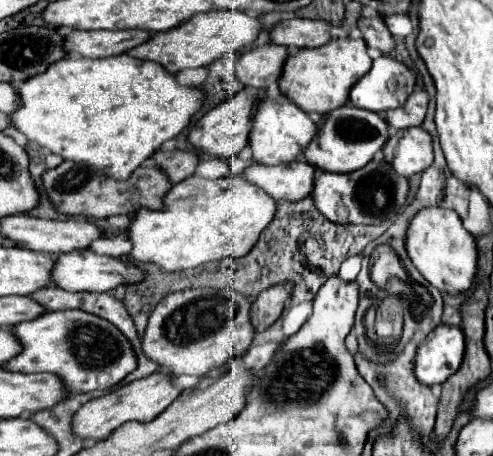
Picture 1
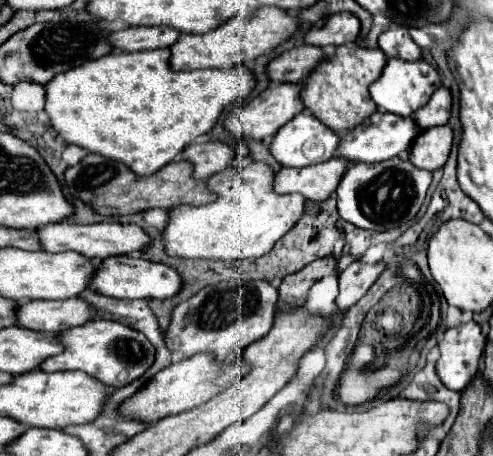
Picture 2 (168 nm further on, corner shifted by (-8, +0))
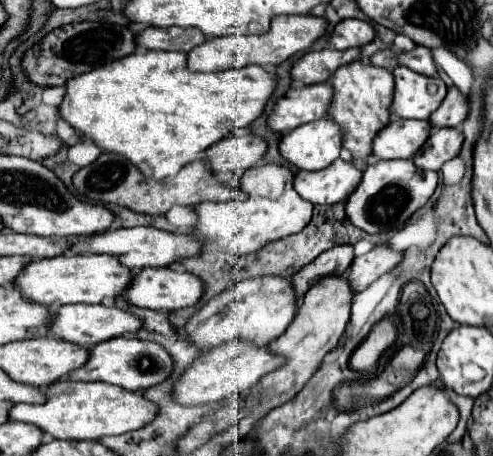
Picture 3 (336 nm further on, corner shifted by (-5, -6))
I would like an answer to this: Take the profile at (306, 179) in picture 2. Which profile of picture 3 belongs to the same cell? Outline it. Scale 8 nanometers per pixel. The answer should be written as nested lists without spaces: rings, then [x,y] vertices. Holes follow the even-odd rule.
[[[337,160],[319,172],[297,172],[295,190],[311,204],[337,204],[361,182],[363,172],[351,162]]]

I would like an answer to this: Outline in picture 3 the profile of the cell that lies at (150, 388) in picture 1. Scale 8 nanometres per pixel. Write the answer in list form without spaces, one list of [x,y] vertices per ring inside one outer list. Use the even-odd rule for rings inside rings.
[[[239,340],[227,342],[223,346],[217,346],[215,350],[203,352],[195,362],[175,380],[173,384],[173,402],[181,402],[181,406],[199,406],[199,404],[213,404],[221,402],[225,398],[245,394],[249,388],[253,388],[265,374],[273,372],[277,366],[281,366],[281,358],[273,356],[265,346],[253,348],[245,346]]]

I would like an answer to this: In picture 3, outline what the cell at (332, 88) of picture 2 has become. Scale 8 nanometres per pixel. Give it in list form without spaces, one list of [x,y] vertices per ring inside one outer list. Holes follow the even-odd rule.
[[[357,60],[337,68],[337,72],[333,72],[327,82],[333,88],[327,116],[335,120],[335,124],[339,124],[343,132],[343,148],[351,150],[355,158],[365,160],[371,154],[373,136],[391,120],[389,104],[393,98],[393,74],[387,68],[379,68],[373,64],[367,66]]]

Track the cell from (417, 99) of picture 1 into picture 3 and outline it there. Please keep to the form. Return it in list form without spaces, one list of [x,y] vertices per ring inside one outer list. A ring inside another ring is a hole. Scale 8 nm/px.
[[[451,86],[447,90],[447,96],[445,100],[441,102],[441,106],[431,114],[429,122],[433,128],[445,128],[445,126],[457,126],[465,120],[467,116],[467,100],[465,96],[455,88]]]

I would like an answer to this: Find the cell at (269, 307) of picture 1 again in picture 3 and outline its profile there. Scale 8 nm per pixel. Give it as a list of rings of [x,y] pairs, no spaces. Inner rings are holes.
[[[335,246],[321,254],[321,258],[313,260],[309,266],[301,268],[293,278],[291,284],[295,288],[295,296],[301,298],[311,286],[321,282],[325,276],[343,276],[345,270],[351,266],[353,260],[353,246]]]

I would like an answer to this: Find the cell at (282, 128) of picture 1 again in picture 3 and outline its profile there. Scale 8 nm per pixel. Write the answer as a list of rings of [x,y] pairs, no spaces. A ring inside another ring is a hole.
[[[329,118],[303,124],[283,134],[279,152],[299,170],[323,170],[339,158],[341,130]]]

